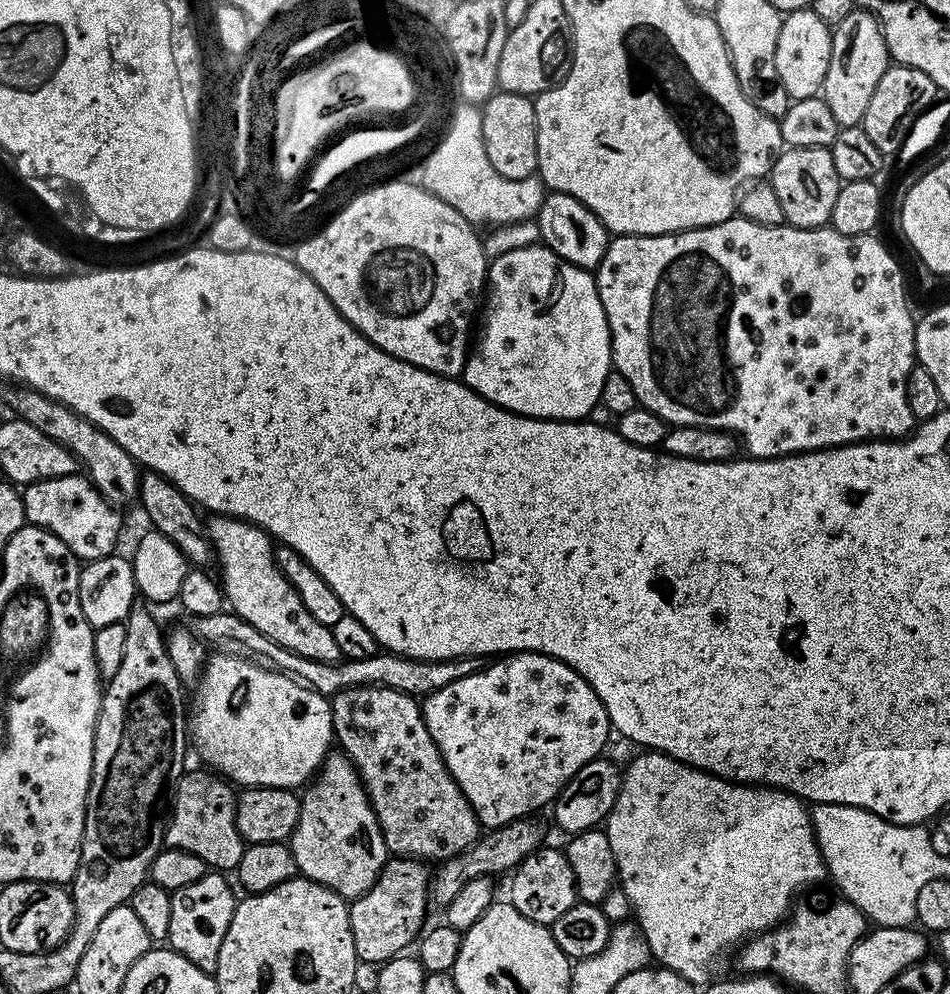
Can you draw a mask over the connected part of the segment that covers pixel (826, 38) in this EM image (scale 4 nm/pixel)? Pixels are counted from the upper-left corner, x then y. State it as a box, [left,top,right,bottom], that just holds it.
[774,7,832,100]

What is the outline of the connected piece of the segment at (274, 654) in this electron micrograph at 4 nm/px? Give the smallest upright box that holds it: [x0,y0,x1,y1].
[195,610,482,698]

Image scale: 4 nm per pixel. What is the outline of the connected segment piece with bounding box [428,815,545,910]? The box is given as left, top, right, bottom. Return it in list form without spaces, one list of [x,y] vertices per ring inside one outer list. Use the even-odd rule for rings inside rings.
[[[535,815],[523,816],[520,820],[503,824],[501,828],[485,831],[466,851],[459,852],[457,856],[451,856],[449,860],[439,861],[431,873],[428,885],[431,907],[447,909],[448,904],[454,902],[454,898],[458,898],[458,890],[462,890],[466,882],[483,876],[491,877],[492,872],[511,873],[528,855],[537,852],[545,840],[544,824],[536,819],[540,818]]]

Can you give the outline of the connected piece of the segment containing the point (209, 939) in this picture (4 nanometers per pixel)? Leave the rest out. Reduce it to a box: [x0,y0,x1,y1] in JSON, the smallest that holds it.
[166,870,238,974]

